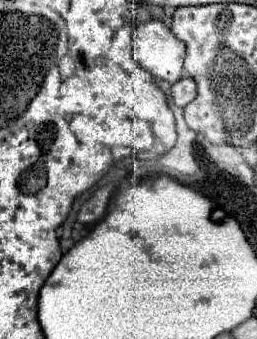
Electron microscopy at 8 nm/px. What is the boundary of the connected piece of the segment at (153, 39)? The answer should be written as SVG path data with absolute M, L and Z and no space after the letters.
M159 19L135 27L133 55L157 79L175 83L183 77L185 45Z

